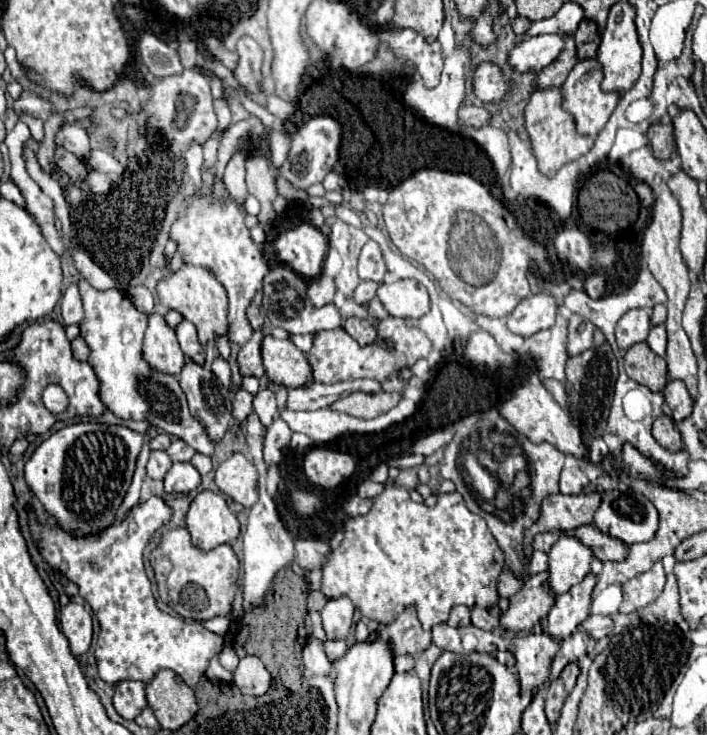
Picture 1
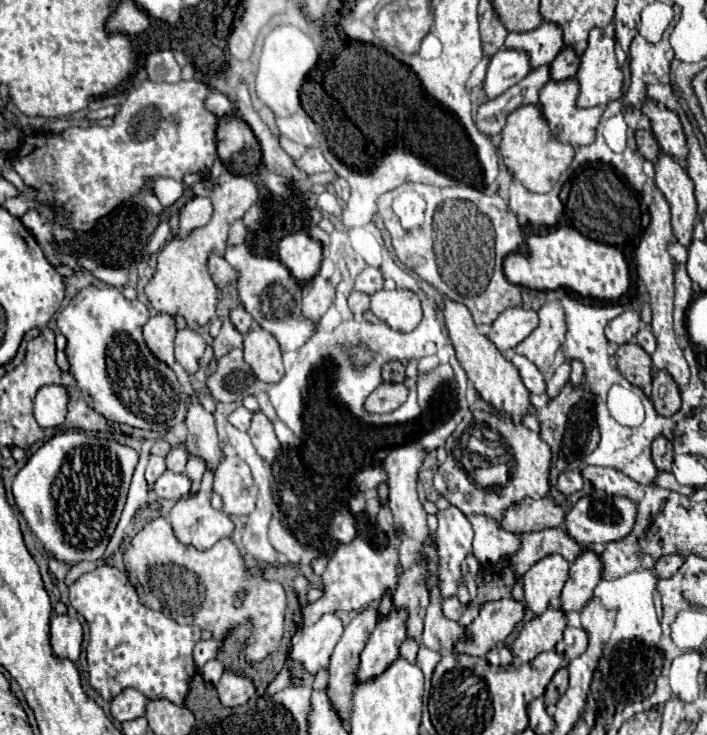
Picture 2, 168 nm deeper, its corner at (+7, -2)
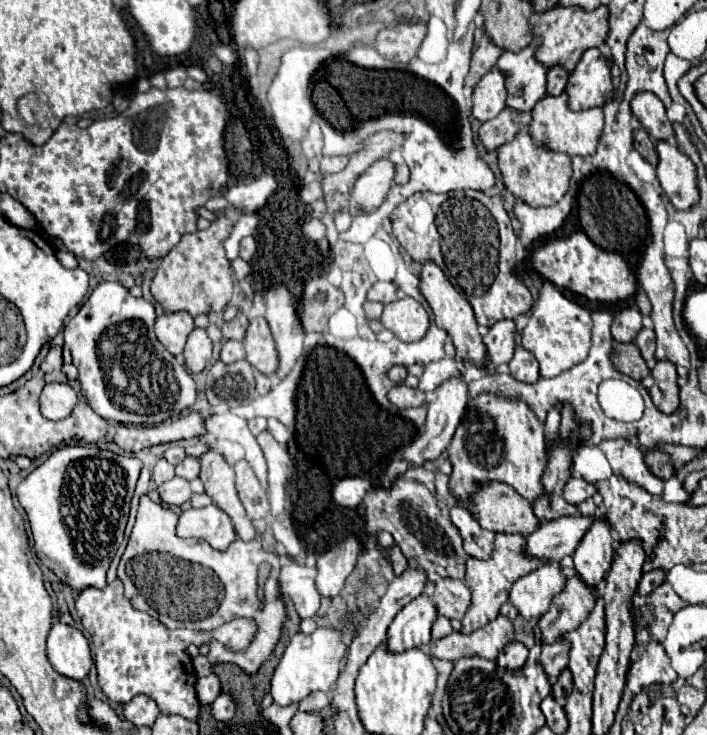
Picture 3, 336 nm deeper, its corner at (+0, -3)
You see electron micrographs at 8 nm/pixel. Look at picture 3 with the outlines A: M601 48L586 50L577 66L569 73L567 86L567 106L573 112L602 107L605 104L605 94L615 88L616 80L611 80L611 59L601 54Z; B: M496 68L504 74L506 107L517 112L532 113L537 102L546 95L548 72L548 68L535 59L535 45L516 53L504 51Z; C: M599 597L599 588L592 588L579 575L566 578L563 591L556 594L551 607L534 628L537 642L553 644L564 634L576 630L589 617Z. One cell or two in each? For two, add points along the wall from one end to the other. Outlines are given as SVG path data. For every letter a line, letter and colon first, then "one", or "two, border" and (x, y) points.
A: one
B: one
C: one

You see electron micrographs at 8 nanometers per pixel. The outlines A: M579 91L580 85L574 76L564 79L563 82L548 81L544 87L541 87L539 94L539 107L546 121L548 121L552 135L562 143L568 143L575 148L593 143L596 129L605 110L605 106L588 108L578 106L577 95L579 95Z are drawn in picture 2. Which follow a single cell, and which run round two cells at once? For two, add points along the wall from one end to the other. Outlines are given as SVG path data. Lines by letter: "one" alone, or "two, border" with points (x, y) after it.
A: one

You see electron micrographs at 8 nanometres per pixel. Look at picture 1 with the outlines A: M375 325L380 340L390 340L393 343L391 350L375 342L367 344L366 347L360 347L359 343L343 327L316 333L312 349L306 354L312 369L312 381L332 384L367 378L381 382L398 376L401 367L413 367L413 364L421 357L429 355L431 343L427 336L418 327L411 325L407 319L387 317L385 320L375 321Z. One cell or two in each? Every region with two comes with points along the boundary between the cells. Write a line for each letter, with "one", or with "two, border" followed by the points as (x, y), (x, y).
A: one

